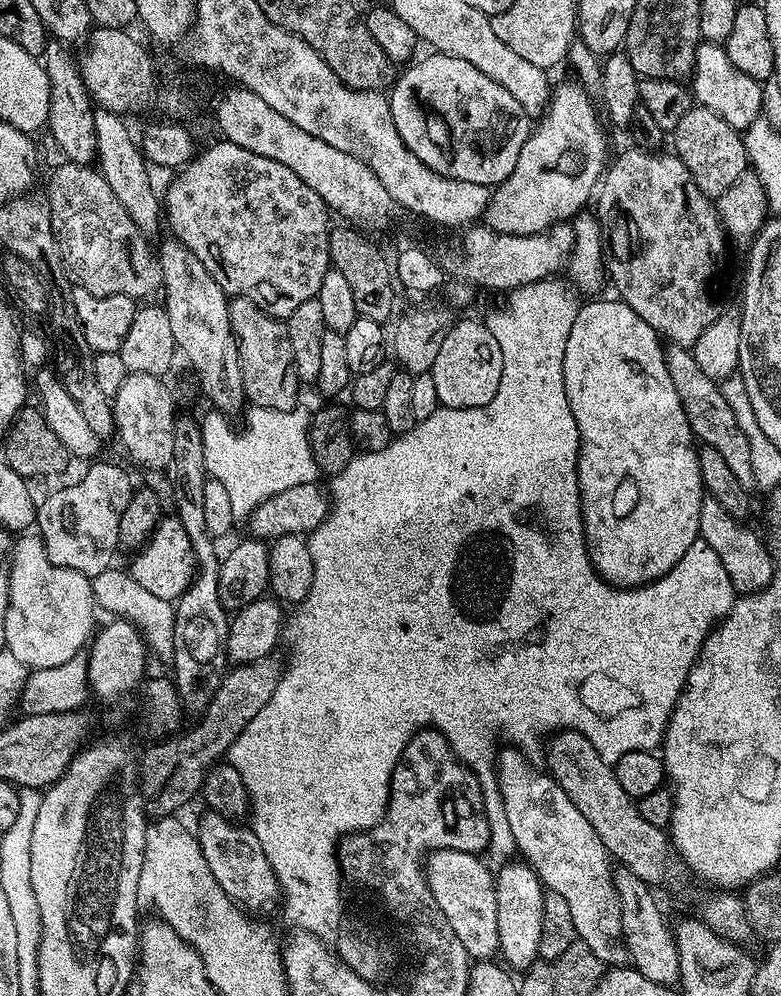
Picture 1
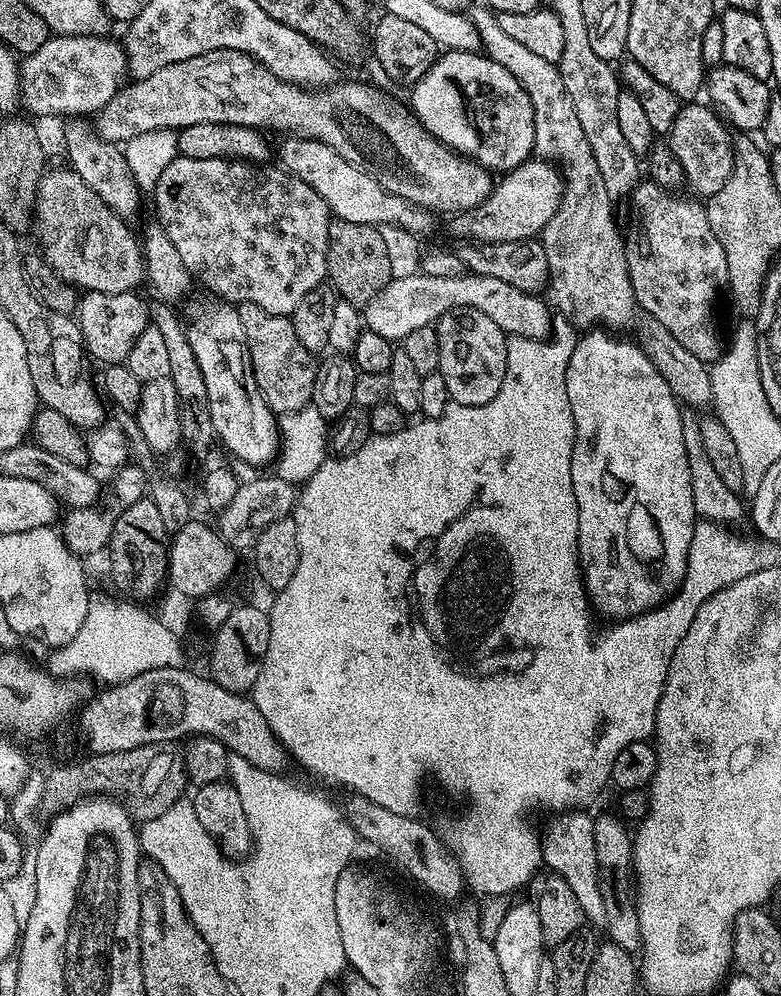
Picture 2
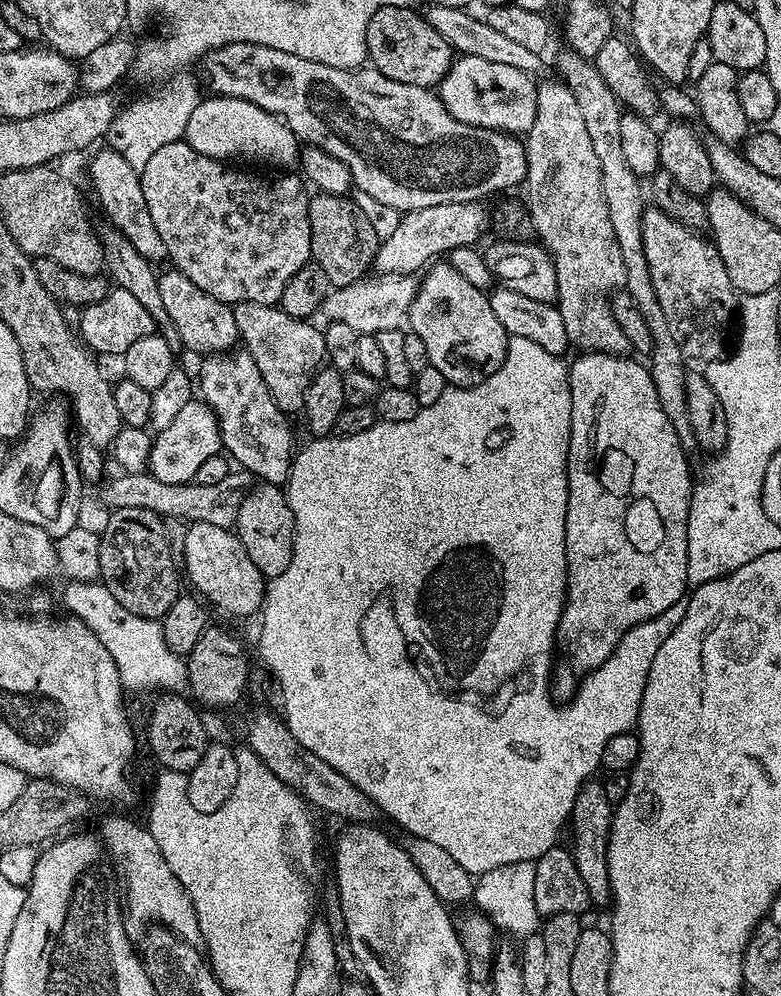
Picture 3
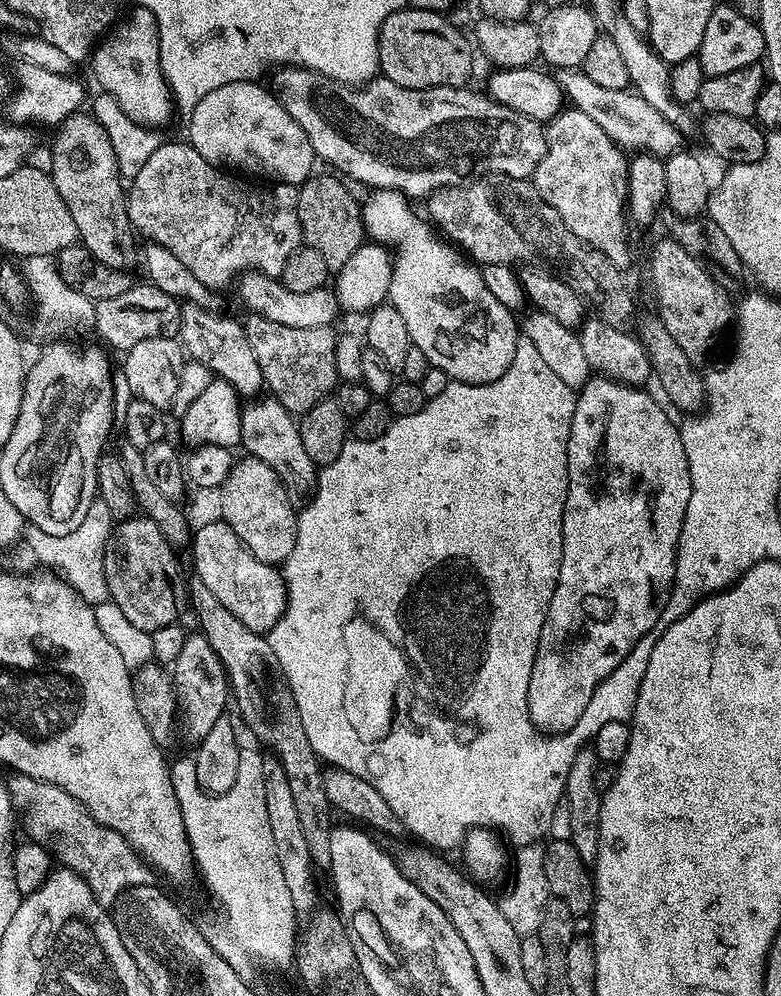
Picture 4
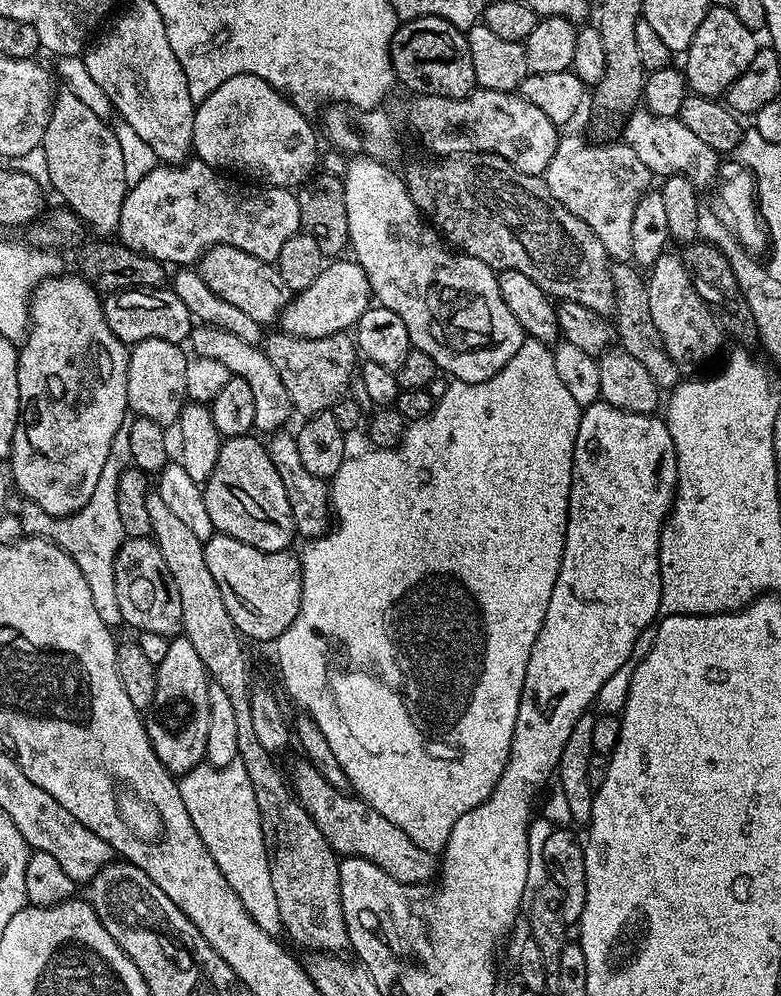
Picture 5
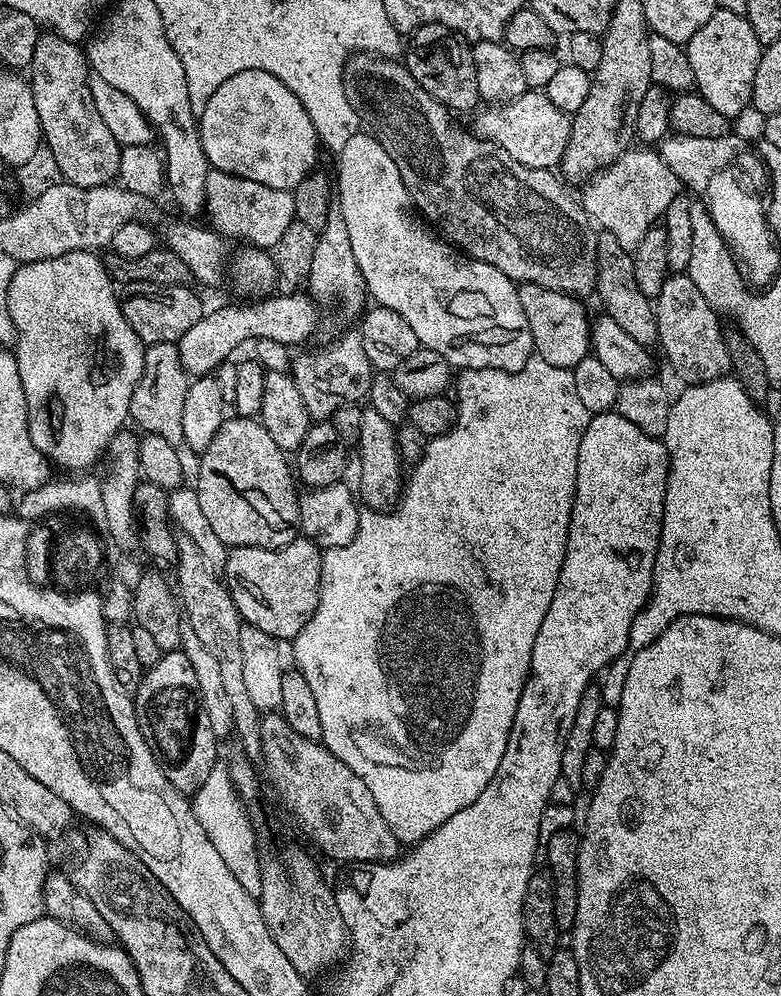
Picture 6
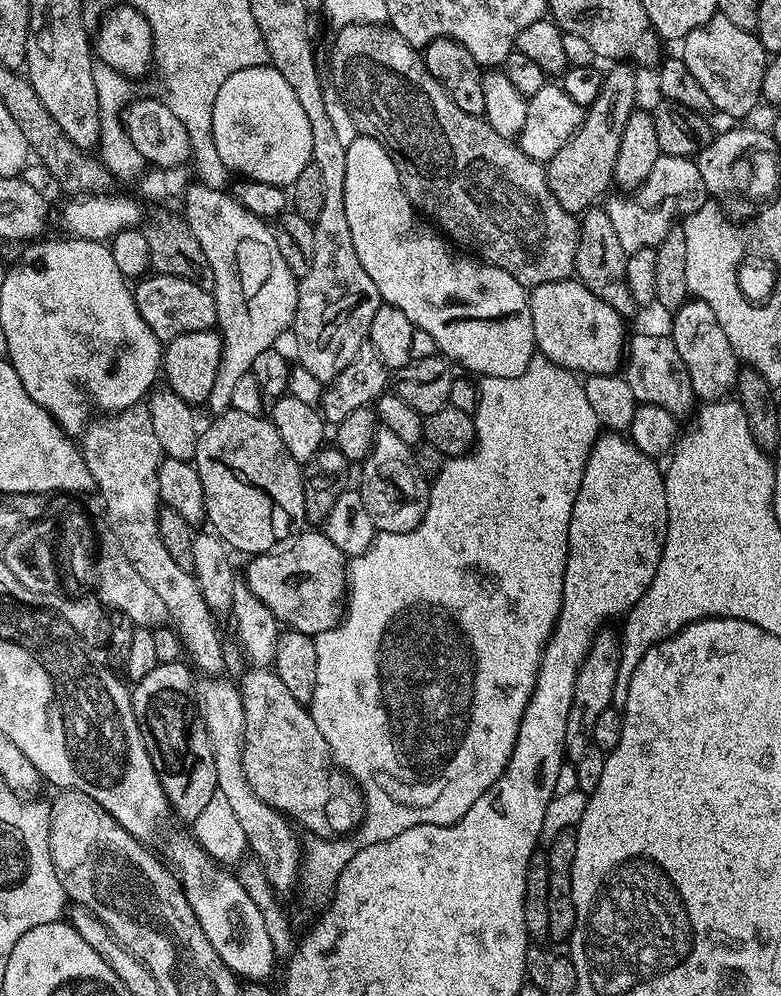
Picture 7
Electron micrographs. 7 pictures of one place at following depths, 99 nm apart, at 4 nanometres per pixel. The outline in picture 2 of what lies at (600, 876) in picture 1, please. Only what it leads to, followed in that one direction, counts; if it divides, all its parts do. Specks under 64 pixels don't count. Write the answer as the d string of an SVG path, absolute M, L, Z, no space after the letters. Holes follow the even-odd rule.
M564 810L557 813L548 824L543 836L540 836L540 849L542 860L549 871L554 871L566 880L570 885L570 890L574 891L575 898L582 906L585 919L601 923L604 919L604 903L601 900L601 890L597 886L596 855L594 854L593 830L590 816L586 816L582 810Z

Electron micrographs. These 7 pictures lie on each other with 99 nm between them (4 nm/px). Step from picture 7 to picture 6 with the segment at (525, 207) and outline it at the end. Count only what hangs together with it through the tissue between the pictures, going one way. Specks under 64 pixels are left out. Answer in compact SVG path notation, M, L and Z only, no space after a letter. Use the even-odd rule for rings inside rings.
M357 54L351 56L348 59L348 65L344 67L344 89L350 98L350 102L356 107L356 111L359 112L361 121L366 125L367 131L375 136L376 141L386 150L386 154L390 154L390 158L394 158L394 166L398 166L398 174L402 174L402 182L406 186L408 196L412 199L417 213L447 243L471 256L473 260L481 260L490 266L498 266L498 270L502 270L502 274L506 274L511 280L515 280L517 285L533 284L534 286L546 286L550 290L558 290L559 292L564 292L567 296L577 298L588 298L588 295L591 297L595 293L596 246L598 236L589 221L588 215L584 212L583 203L577 197L575 200L563 188L565 185L555 171L547 168L522 166L522 162L510 158L510 154L499 151L495 144L491 144L488 140L483 140L482 137L473 134L471 131L468 131L469 133L463 132L452 121L454 119L453 113L445 108L442 102L438 102L430 94L426 94L426 90L422 90L422 86L418 86L418 82L414 82L414 78L408 73L408 69L404 67L399 59L375 54Z

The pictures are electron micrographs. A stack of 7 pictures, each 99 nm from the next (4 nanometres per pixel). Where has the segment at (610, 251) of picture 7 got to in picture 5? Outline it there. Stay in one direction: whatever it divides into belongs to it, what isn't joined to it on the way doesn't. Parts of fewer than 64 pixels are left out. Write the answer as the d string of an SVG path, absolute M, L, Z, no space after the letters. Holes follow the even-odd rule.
M616 262L612 264L612 277L614 278L614 298L616 299L616 311L614 313L614 332L618 337L619 347L624 349L630 358L638 358L650 378L662 390L671 390L681 383L682 373L680 368L666 354L662 334L658 334L658 326L654 326L654 317L650 315L650 294L648 293L648 281L631 263Z

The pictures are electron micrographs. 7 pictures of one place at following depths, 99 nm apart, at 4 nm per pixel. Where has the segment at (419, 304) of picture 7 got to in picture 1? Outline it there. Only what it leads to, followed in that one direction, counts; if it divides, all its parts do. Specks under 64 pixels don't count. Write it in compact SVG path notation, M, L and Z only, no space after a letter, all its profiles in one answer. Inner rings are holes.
M457 319L450 334L446 334L446 342L442 342L442 350L438 350L438 358L434 358L431 370L441 405L445 409L455 410L487 404L495 394L498 382L502 382L503 365L498 338L490 334L487 323Z

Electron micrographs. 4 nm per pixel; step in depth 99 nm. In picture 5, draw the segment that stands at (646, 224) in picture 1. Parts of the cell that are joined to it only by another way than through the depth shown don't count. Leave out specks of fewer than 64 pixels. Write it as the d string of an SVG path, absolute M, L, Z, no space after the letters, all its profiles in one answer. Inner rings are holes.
M679 255L660 256L647 273L646 279L650 294L650 315L654 317L654 326L658 326L658 334L662 334L666 354L674 358L681 373L695 373L692 371L699 364L706 363L720 348L722 329L716 315L698 294L696 281L688 273L688 268Z

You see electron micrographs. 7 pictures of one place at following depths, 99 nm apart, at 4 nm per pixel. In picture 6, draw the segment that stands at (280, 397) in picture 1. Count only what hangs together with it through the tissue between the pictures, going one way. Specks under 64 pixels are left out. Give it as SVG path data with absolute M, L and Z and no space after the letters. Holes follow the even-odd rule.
M352 330L317 352L297 355L293 359L290 375L294 386L298 386L298 394L302 394L302 402L306 402L306 410L312 415L313 421L328 422L342 406L359 405L367 397L374 369L370 358L366 358L366 350L362 350L359 331Z

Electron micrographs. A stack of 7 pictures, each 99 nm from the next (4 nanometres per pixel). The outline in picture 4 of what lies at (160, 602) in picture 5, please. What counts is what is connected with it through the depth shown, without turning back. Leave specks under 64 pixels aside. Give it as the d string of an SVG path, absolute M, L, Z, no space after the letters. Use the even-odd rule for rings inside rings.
M137 514L131 516L128 520L119 521L109 534L109 540L106 542L105 548L105 574L106 586L109 588L109 597L112 602L117 604L119 610L126 614L127 621L133 626L138 626L140 630L151 633L154 630L162 630L162 626L175 624L181 619L180 611L183 610L184 606L186 608L186 580L183 575L180 577L180 564L176 561L176 552L177 549L164 537L162 530L158 530L158 526L154 526L152 519L143 514Z

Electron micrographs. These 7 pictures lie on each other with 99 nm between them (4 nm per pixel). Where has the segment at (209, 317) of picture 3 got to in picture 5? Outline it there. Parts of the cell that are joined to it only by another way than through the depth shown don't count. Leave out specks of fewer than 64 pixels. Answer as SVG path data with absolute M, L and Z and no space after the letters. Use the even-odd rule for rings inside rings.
M200 324L193 327L190 337L192 352L202 358L214 358L222 362L226 370L230 370L238 378L246 378L250 390L254 393L254 422L255 431L275 434L285 427L284 424L291 416L294 409L290 402L290 394L286 386L282 386L282 378L278 378L278 370L274 370L274 362L270 362L267 351L263 347L255 348L250 342L242 342L238 334L224 332L220 328L211 328L209 324Z

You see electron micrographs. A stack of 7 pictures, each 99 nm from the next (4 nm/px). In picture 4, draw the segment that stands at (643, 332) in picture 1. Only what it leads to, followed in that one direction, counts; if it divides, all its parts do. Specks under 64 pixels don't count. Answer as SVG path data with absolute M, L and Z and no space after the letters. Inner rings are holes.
M596 374L576 392L574 422L570 422L568 443L568 493L562 514L562 562L556 579L554 598L550 598L550 610L546 610L546 622L542 622L542 634L538 638L538 650L528 691L528 713L536 729L545 734L561 734L560 732L568 732L571 728L573 731L579 725L586 706L592 704L597 686L610 674L614 674L614 670L618 670L626 654L630 654L630 650L638 646L638 638L656 628L664 603L668 601L672 585L676 583L676 547L682 534L682 522L686 518L686 506L690 502L690 466L686 462L686 450L682 446L677 421L672 421L664 413L665 405L659 399L656 401L650 393L644 391L648 390L631 384L620 384L616 380L609 380L607 376Z

